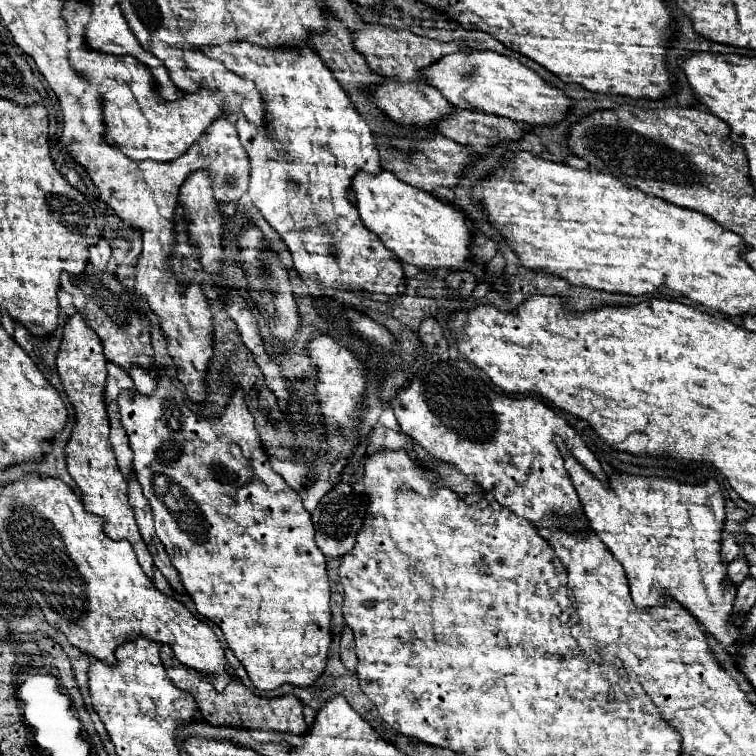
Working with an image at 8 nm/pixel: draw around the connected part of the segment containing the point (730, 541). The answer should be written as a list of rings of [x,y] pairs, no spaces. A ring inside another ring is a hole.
[[[725,535],[723,541],[721,541],[721,559],[723,559],[723,563],[729,563],[729,561],[737,559],[739,553],[741,553],[741,551],[739,551],[737,541],[735,541],[731,535]]]

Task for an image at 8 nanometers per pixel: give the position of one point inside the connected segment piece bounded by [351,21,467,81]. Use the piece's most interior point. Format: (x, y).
(391, 52)

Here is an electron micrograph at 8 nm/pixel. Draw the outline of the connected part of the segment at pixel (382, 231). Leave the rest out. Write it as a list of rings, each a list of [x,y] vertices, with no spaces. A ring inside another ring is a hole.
[[[385,169],[377,175],[357,171],[351,189],[357,195],[357,207],[363,225],[371,229],[401,261],[421,267],[423,271],[469,269],[479,281],[485,279],[485,269],[473,267],[469,263],[471,235],[465,225],[465,215],[459,209],[439,201],[429,191],[421,191],[413,185],[407,185],[405,181],[399,181],[391,171]]]

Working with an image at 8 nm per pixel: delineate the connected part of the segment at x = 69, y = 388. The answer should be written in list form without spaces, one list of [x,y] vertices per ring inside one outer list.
[[[77,311],[71,317],[67,317],[63,327],[63,341],[57,353],[57,371],[63,383],[63,389],[67,393],[69,403],[75,409],[75,427],[71,431],[71,437],[65,445],[65,461],[69,475],[75,479],[77,487],[81,489],[81,497],[85,503],[85,509],[93,515],[99,515],[105,519],[105,533],[115,539],[127,539],[139,559],[139,565],[143,571],[153,577],[153,557],[139,533],[139,527],[135,525],[135,509],[131,509],[127,501],[127,481],[115,461],[113,445],[109,443],[109,419],[105,413],[105,355],[103,345],[99,341],[99,335],[87,325],[83,315]]]

